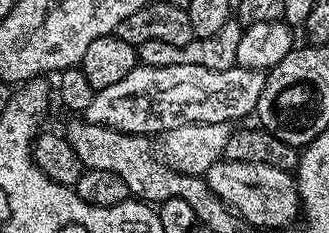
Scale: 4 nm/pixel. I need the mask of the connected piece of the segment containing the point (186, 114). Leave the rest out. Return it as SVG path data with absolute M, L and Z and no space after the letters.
M138 65L123 77L123 81L107 89L96 92L83 113L86 123L103 125L132 135L160 136L162 133L188 123L236 124L236 119L245 119L257 110L259 93L263 93L266 72L249 71L245 67L231 69L203 69L203 65L167 65L166 67L146 67Z

